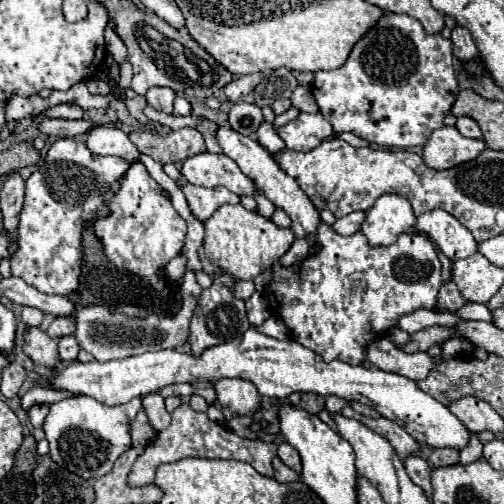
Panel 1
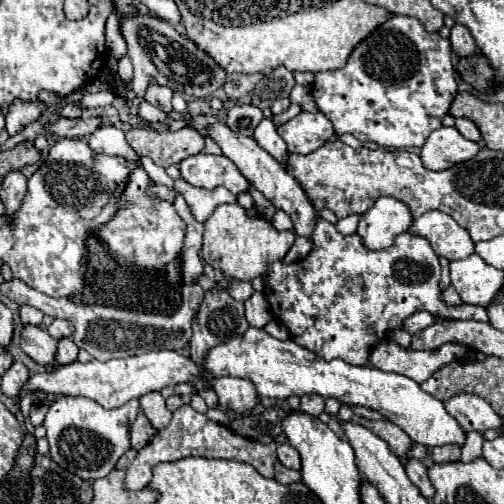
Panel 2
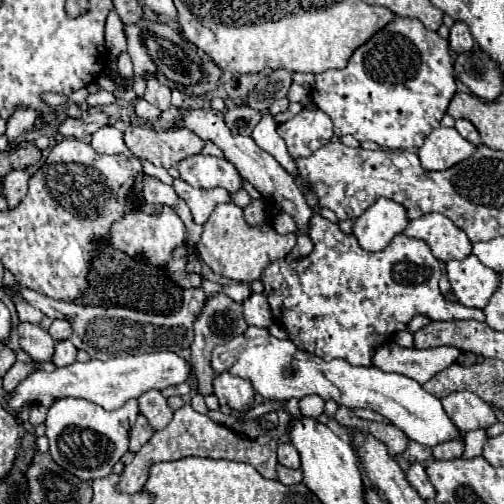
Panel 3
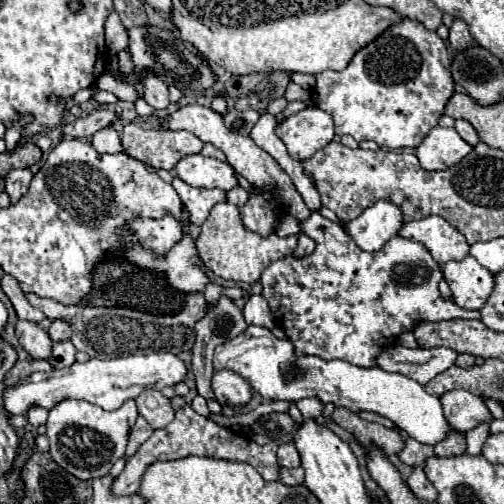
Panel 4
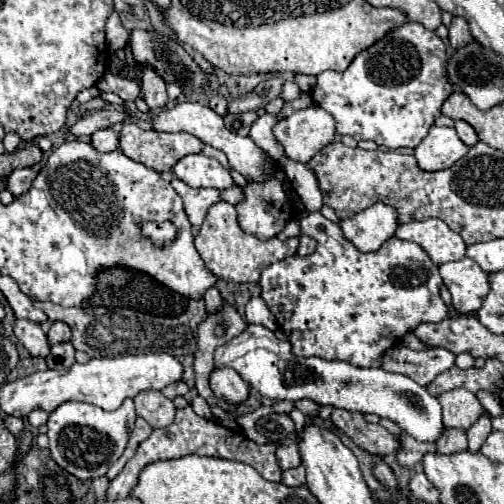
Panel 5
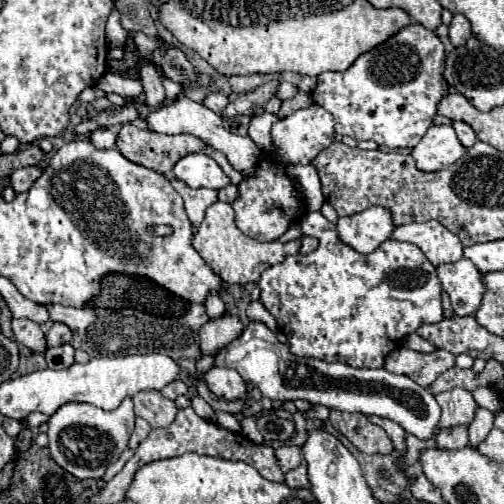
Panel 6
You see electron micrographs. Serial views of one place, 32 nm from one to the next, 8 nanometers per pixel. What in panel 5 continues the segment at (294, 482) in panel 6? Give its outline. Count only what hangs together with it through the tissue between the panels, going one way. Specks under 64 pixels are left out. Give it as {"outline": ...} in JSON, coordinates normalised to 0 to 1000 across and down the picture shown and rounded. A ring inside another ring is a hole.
{"outline":[[[603,925],[563,933],[560,937],[560,956],[567,964],[603,964],[607,960],[607,933],[603,933]]]}

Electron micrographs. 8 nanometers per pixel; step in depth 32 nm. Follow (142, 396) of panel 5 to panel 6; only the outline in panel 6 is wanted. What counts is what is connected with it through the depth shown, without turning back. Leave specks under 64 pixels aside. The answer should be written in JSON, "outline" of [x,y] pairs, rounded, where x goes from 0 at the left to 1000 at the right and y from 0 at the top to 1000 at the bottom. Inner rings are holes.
{"outline":[[[286,774],[274,778],[266,790],[270,825],[286,829],[302,849],[329,849],[341,841],[353,810],[341,794],[325,790],[313,774]]]}

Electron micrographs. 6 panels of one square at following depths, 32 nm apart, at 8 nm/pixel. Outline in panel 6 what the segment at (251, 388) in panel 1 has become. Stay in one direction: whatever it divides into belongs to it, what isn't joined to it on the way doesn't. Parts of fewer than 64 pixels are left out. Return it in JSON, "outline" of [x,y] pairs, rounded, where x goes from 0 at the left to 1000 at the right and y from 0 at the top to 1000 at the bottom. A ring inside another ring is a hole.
{"outline":[[[425,726],[401,746],[421,782],[444,794],[484,794],[488,790],[488,758],[480,746],[460,730],[433,730]]]}

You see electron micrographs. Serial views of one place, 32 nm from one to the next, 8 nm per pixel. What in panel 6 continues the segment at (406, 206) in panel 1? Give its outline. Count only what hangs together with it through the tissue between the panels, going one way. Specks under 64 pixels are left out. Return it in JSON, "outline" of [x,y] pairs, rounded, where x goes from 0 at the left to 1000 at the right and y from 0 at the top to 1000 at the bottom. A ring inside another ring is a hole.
{"outline":[[[734,409],[714,425],[671,437],[675,476],[714,504],[742,500],[782,460],[778,421],[762,409]]]}

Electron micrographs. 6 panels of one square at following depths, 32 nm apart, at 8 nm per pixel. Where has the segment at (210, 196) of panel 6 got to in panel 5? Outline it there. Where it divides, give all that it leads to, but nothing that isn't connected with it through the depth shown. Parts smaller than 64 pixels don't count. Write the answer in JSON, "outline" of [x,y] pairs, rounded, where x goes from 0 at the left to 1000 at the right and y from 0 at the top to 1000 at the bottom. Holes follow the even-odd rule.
{"outline":[[[345,353],[341,369],[357,385],[381,448],[397,448],[413,425],[413,413],[437,397],[437,377],[429,373],[377,373],[357,353]]]}

